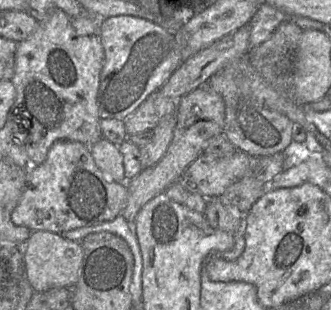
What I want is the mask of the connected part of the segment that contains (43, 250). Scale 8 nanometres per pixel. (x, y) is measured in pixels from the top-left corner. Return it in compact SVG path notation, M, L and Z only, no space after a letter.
M33 231L24 245L25 275L35 292L52 288L73 288L83 261L81 242L72 241L62 234Z

